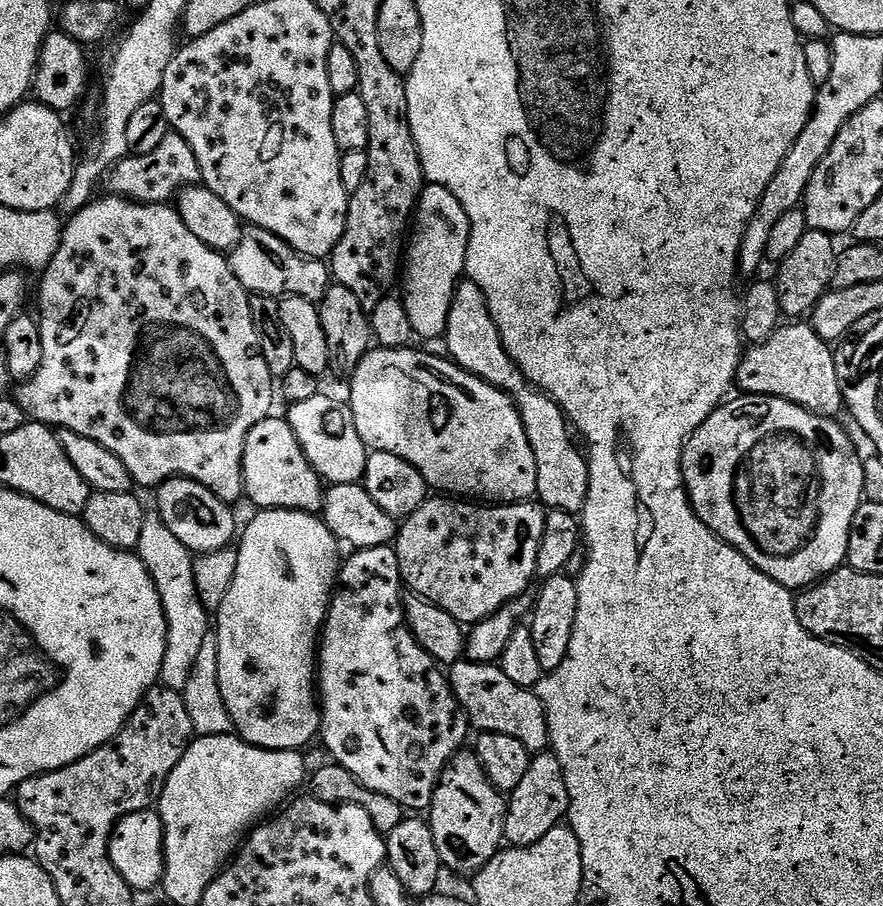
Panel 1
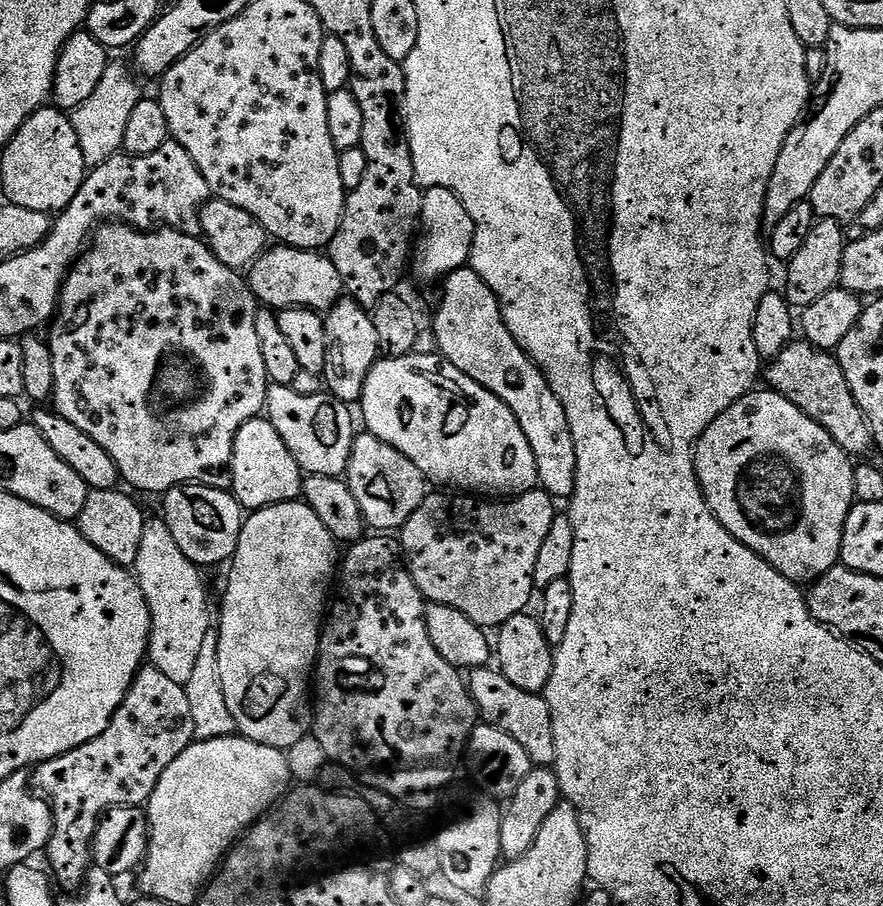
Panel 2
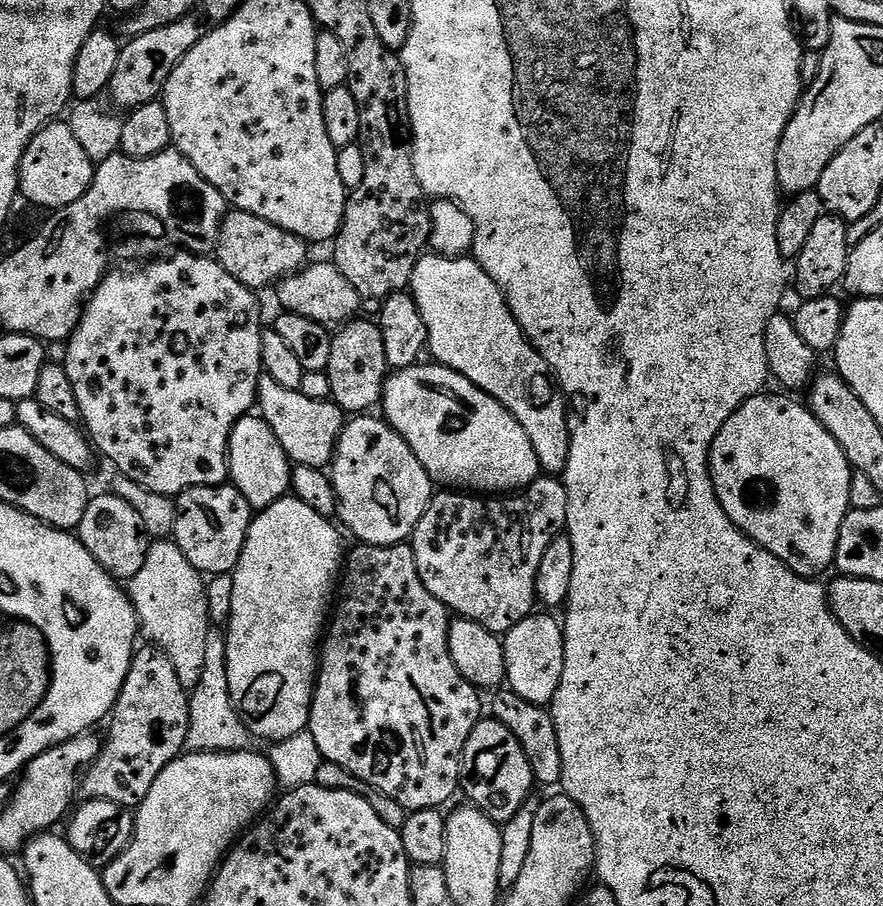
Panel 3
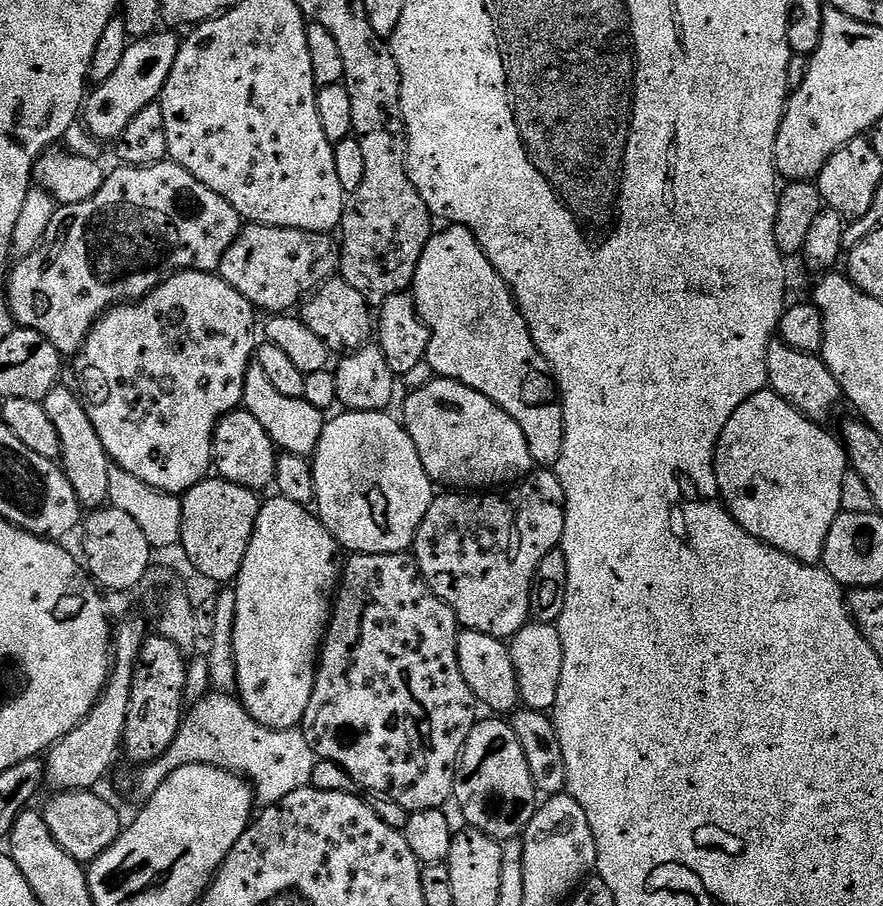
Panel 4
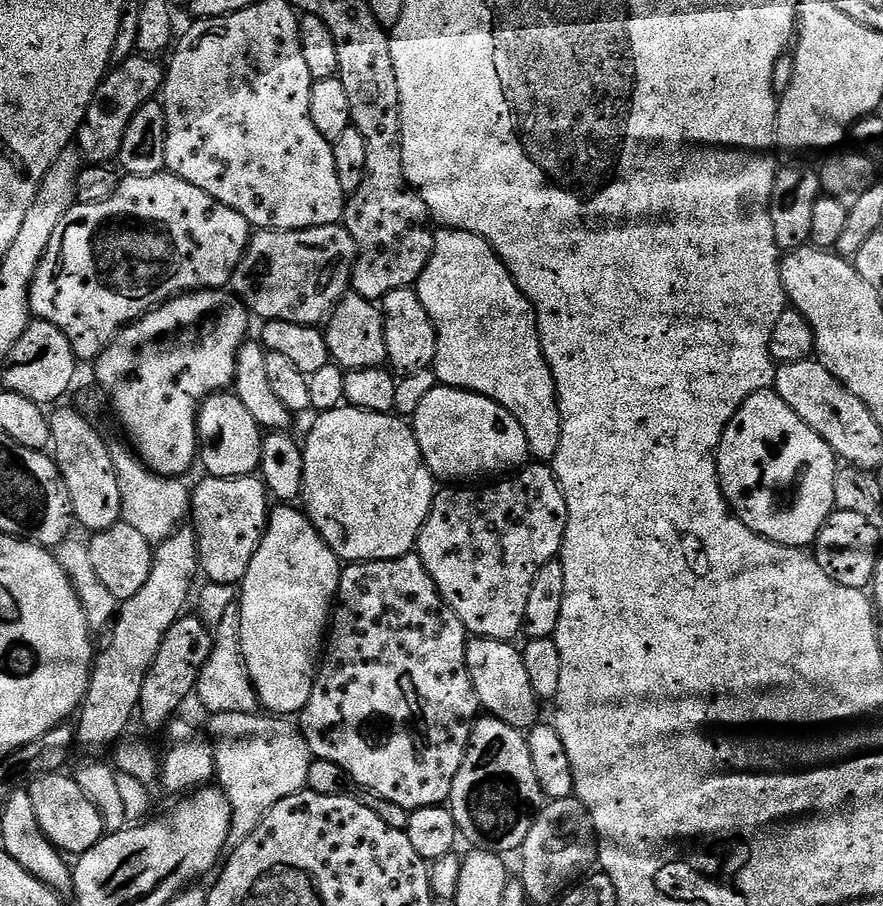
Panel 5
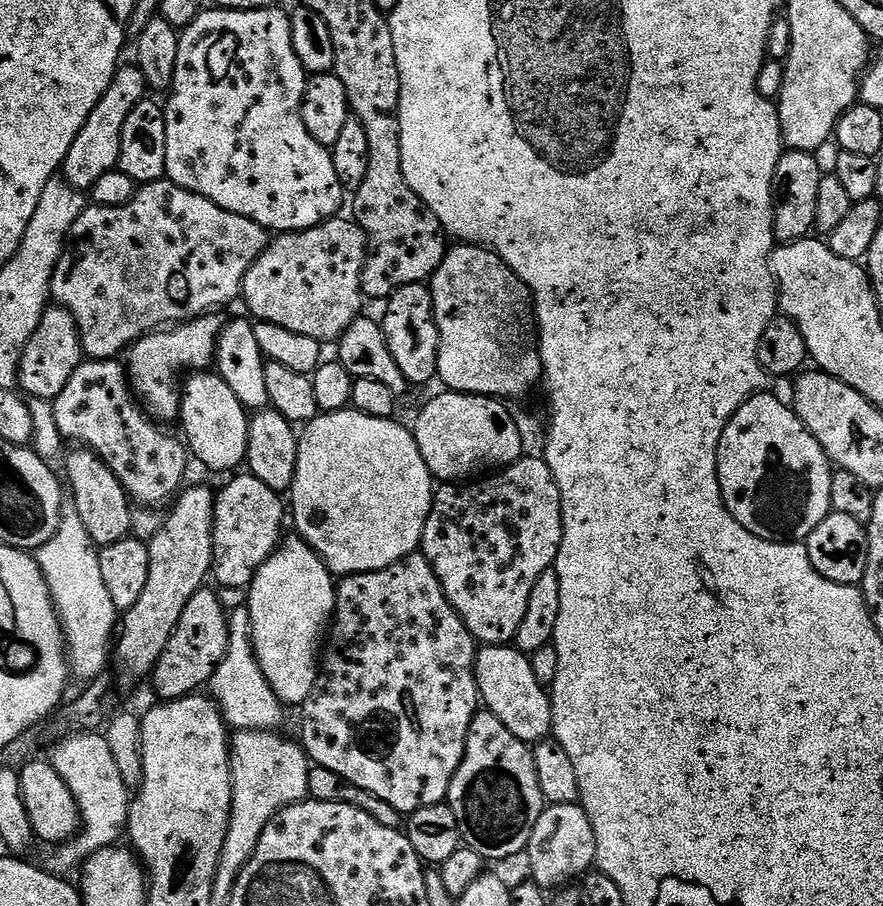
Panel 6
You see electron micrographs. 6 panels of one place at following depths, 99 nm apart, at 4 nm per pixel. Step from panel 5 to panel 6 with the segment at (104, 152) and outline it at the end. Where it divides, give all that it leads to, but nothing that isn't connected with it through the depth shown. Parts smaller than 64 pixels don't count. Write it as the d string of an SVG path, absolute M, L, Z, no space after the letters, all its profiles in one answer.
M121 66L117 68L106 94L90 110L90 118L86 118L86 126L78 130L78 138L74 138L74 146L70 146L70 154L66 154L62 169L63 179L74 188L90 190L102 174L113 171L120 163L120 147L122 146L122 126L126 126L126 118L130 118L130 110L141 104L149 95L150 89L146 78L139 67Z

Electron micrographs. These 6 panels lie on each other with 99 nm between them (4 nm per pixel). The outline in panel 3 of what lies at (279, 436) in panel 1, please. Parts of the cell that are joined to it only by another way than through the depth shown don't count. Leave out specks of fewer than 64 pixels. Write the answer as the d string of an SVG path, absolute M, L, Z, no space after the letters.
M256 414L242 417L234 426L228 439L228 475L231 487L236 488L246 498L253 510L269 508L274 502L285 499L292 487L292 469L286 450L278 442L274 430Z

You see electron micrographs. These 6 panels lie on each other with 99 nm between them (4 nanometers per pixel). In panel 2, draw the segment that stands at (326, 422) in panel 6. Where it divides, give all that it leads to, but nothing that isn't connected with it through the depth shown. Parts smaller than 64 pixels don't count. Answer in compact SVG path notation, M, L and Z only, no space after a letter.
M371 434L357 435L348 463L346 483L358 500L365 525L380 534L403 528L410 514L418 510L426 495L426 481L422 470L418 470L418 466L414 466L414 462L410 462L406 454L394 450L394 446Z

